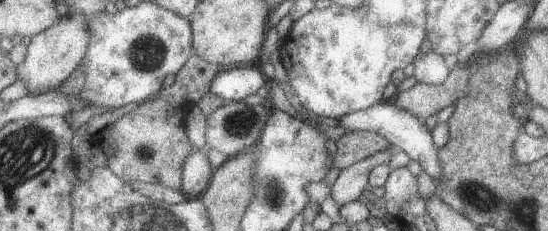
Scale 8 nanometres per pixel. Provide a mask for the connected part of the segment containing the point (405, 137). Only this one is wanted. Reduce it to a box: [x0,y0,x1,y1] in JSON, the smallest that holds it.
[340,99,441,183]

